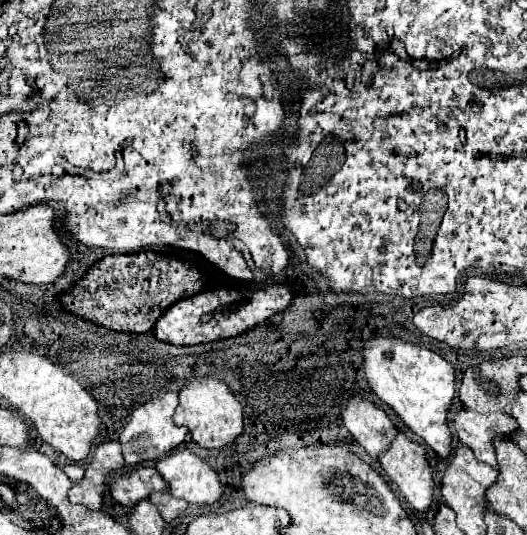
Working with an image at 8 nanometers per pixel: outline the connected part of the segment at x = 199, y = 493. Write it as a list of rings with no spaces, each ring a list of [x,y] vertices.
[[[190,448],[172,450],[156,460],[156,470],[170,486],[170,494],[190,504],[214,504],[222,496],[218,474]]]

